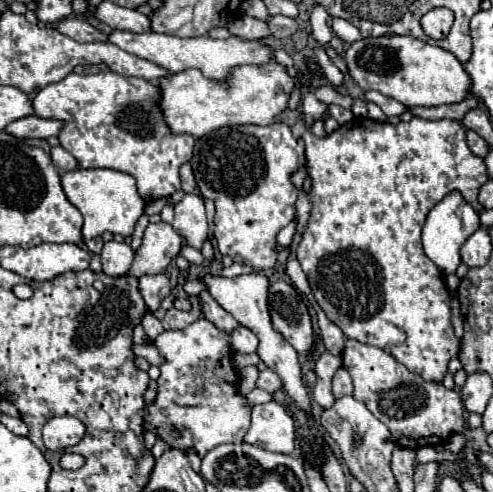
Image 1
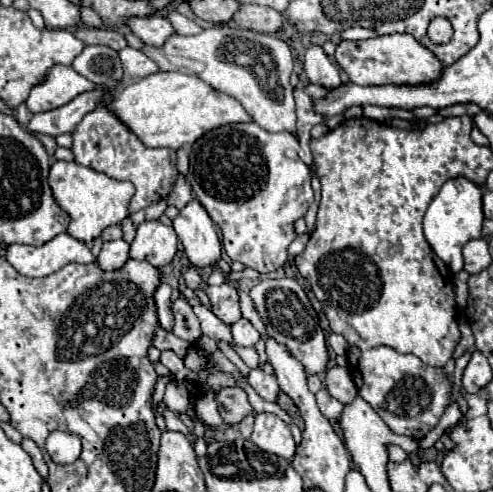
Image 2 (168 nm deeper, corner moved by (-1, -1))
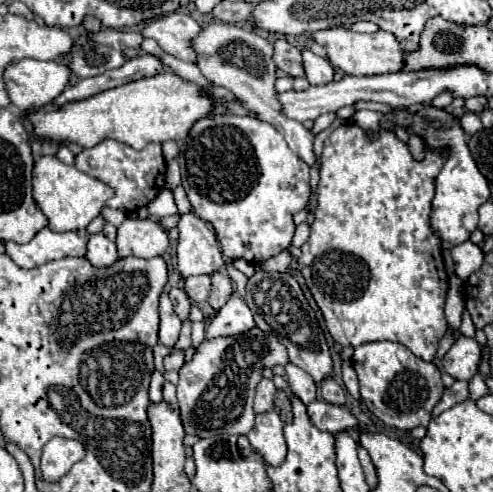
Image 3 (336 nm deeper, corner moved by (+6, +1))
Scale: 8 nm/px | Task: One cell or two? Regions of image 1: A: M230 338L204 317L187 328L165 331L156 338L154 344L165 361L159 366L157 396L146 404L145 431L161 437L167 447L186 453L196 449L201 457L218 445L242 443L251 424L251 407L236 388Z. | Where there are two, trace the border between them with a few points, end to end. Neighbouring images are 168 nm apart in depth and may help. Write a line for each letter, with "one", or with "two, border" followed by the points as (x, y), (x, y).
A: one

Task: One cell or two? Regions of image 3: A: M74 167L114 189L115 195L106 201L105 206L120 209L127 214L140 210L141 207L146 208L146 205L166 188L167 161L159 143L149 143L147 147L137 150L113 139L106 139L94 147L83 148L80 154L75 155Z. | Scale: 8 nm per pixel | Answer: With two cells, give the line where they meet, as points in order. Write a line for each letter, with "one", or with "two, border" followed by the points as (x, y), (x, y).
A: one

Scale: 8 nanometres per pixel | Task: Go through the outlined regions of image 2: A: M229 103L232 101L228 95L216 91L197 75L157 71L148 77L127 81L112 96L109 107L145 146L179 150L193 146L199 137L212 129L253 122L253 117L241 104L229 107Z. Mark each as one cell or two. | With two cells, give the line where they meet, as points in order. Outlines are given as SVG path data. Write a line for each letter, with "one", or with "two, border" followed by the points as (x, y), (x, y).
A: one

